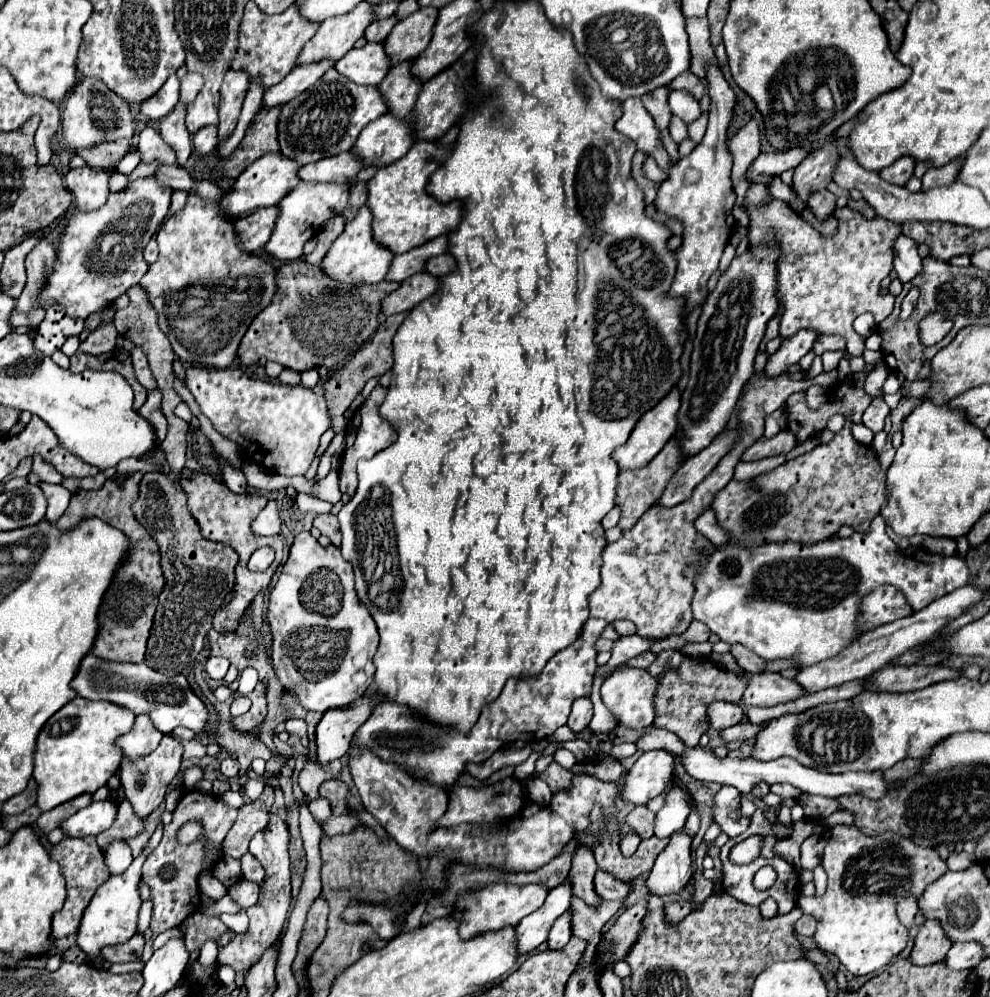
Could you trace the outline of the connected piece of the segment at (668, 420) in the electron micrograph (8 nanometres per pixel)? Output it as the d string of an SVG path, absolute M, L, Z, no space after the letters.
M673 386L667 392L667 396L657 402L657 406L653 406L651 410L647 410L643 414L643 418L639 418L639 422L635 424L629 440L623 446L619 446L615 450L615 454L613 454L613 458L619 462L621 468L631 468L631 470L633 468L643 468L663 450L663 446L669 442L669 438L677 432L677 426L679 426L677 424L679 406L681 406L681 394L679 394L679 388Z

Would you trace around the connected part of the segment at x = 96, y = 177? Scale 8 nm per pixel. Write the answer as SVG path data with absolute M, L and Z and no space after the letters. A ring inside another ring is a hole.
M91 166L73 168L67 176L67 188L75 196L77 210L79 212L91 212L97 210L107 202L109 188L107 188L109 172L107 170L95 170Z

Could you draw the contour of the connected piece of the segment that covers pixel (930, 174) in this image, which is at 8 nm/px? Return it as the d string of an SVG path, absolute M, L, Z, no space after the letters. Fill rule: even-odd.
M961 158L949 162L943 168L931 168L931 170L927 170L925 176L921 178L923 180L923 188L921 190L931 190L931 188L937 188L937 186L951 184L955 180L955 174L959 172L959 162L961 162Z

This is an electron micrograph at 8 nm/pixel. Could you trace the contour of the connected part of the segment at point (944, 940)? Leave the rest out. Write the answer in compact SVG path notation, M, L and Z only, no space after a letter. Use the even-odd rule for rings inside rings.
M927 920L925 926L919 930L913 952L911 952L911 962L915 962L917 966L925 966L925 964L933 964L933 962L941 962L949 948L951 948L951 938L947 936L947 932L943 930L939 920Z

